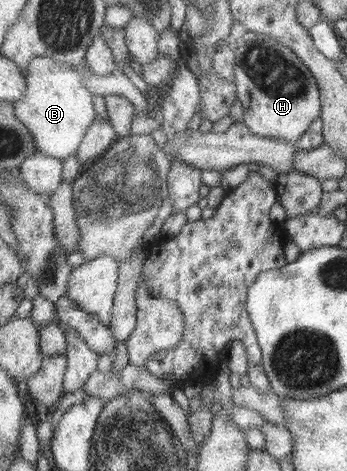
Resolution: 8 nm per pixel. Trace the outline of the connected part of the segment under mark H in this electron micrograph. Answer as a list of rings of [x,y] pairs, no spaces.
[[[247,31],[237,39],[234,48],[236,50],[235,83],[238,86],[238,98],[243,106],[243,121],[258,137],[297,144],[311,124],[322,115],[321,90],[314,73],[293,49],[283,45],[270,34]]]

